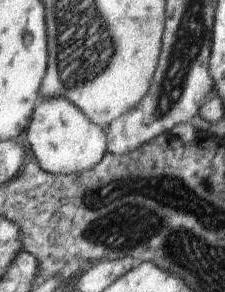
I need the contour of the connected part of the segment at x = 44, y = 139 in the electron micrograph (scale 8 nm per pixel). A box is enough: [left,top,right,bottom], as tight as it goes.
[25,98,107,174]

